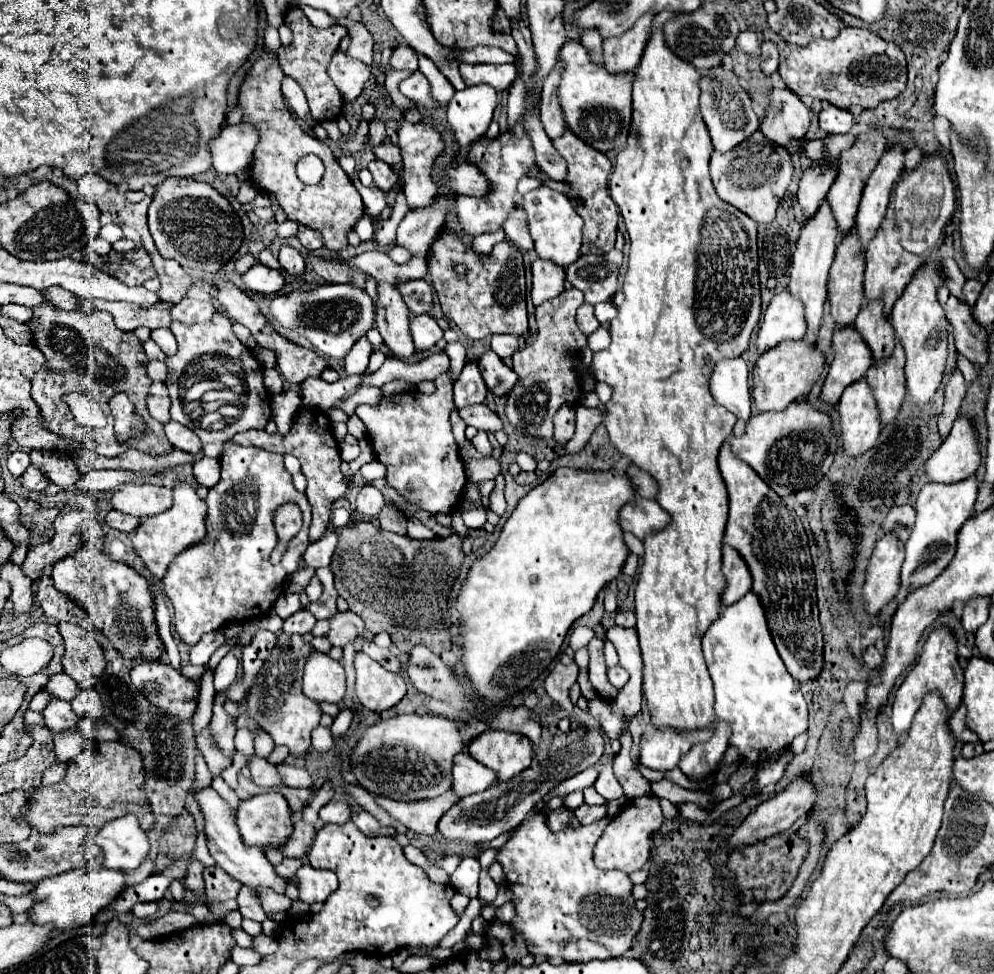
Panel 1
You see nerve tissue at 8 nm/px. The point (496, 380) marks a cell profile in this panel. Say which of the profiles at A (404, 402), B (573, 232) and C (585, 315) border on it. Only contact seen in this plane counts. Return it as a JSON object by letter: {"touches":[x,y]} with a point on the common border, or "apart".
{"A":"apart","B":"apart","C":"apart"}

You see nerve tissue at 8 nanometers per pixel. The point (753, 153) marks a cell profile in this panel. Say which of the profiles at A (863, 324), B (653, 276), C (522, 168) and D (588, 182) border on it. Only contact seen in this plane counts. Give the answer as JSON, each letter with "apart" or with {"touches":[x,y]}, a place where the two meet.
{"A":"apart","B":{"touches":[721,197]},"C":"apart","D":"apart"}

